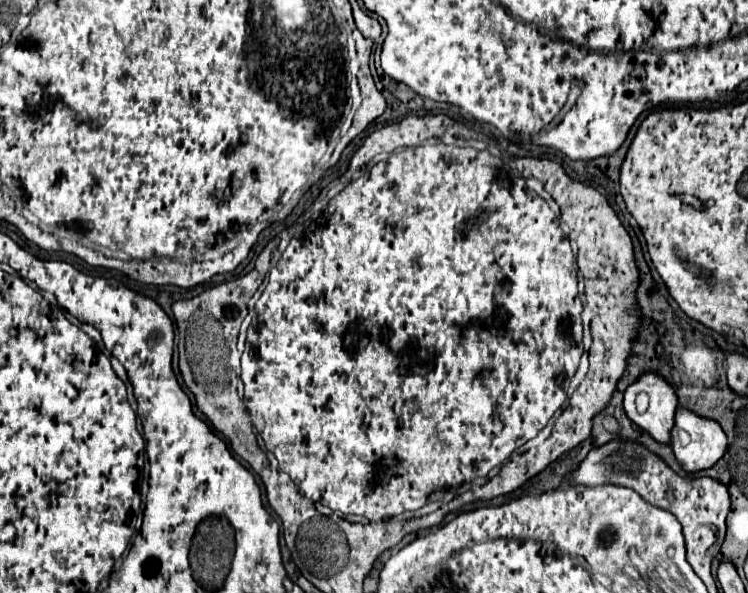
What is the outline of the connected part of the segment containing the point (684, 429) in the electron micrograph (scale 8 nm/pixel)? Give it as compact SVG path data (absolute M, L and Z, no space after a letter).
M683 407L677 409L675 427L673 427L671 433L673 433L671 447L673 447L675 459L679 461L679 465L683 467L683 471L687 475L695 475L699 471L705 471L705 469L713 467L723 457L723 453L727 449L727 437L725 437L725 433L723 433L723 429L719 427L717 421L699 417L693 411L683 409Z

